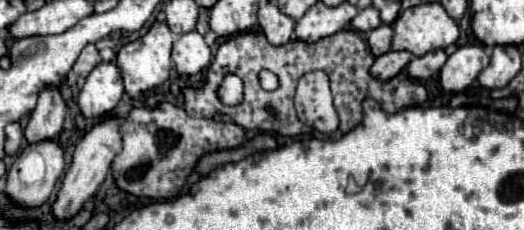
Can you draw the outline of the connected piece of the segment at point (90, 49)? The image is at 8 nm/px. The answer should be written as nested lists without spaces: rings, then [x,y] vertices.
[[[89,44],[89,46],[85,46],[85,48],[81,50],[77,62],[73,64],[73,72],[75,72],[77,76],[85,78],[85,76],[87,76],[99,62],[101,62],[101,56],[99,56],[97,48],[95,48],[93,44]]]

